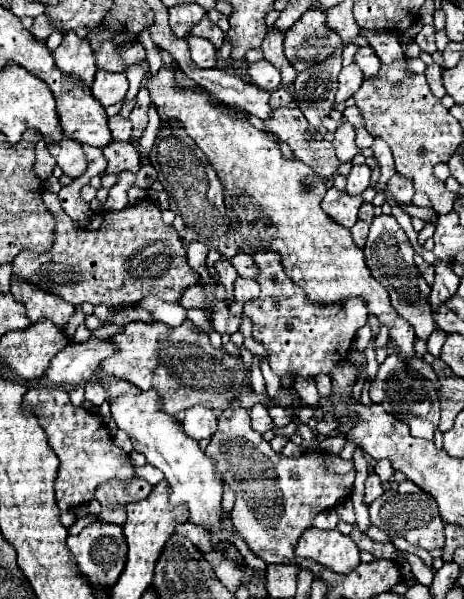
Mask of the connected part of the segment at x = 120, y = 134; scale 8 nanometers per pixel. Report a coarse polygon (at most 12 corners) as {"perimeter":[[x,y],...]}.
{"perimeter":[[109,117],[115,141],[129,141],[131,121]]}

